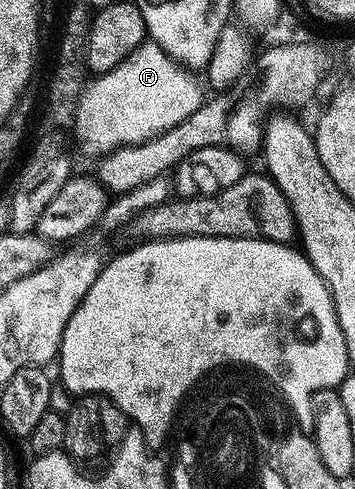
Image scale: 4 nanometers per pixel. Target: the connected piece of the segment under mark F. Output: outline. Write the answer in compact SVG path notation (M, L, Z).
M146 40L136 46L120 65L93 77L81 90L72 125L79 148L93 158L100 158L117 148L139 144L172 129L203 105L202 90L191 74L155 42Z

